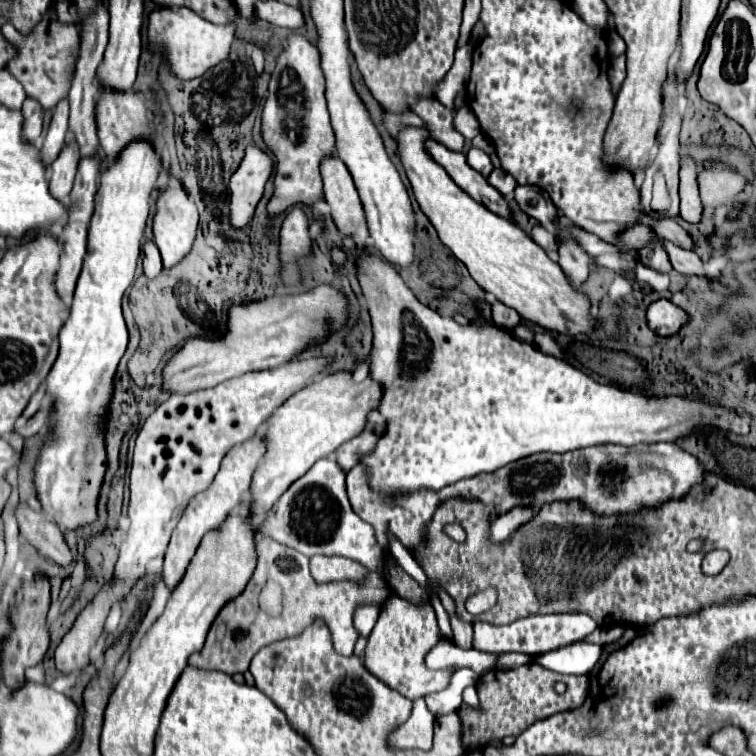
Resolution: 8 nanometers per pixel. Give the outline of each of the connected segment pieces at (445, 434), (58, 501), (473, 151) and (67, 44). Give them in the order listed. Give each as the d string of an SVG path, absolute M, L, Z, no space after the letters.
M338 154L324 158L320 174L324 182L324 196L330 204L338 230L344 236L356 238L354 244L362 246L366 252L360 256L358 278L372 316L374 342L370 350L370 378L382 386L382 398L376 410L386 418L386 432L380 436L370 454L360 456L360 464L366 470L368 486L380 496L398 498L420 490L438 492L458 480L474 478L482 472L494 472L536 452L568 452L608 442L622 446L664 440L672 442L690 434L694 426L706 424L734 434L748 434L748 424L724 408L674 396L646 398L610 384L598 384L584 372L572 368L568 362L544 354L536 344L518 340L508 330L480 322L468 322L462 326L452 316L442 316L428 308L408 290L392 264L384 262L380 254L374 252L354 180Z
M134 138L116 158L108 158L108 168L100 174L100 188L96 192L96 206L88 228L88 252L84 256L84 266L76 284L74 302L70 316L60 328L60 352L46 376L44 392L52 402L50 412L50 438L44 442L36 466L34 466L34 488L42 512L48 520L58 524L62 530L78 530L90 526L92 514L98 514L98 494L102 488L100 478L106 474L106 466L100 460L100 422L104 424L108 404L114 394L114 378L118 364L126 352L128 330L122 318L122 296L134 280L136 262L140 256L142 234L146 230L146 220L150 214L150 194L156 188L156 180L162 172L162 152L156 150L152 138Z
M470 148L468 154L466 154L466 160L468 160L468 164L474 170L478 170L484 176L488 176L492 172L492 168L494 168L492 162L490 162L490 158L488 158L488 154L484 150L478 150L478 148Z
M48 8L42 22L36 26L36 33L24 35L16 32L16 28L12 24L4 24L2 34L18 50L16 58L10 60L6 68L22 82L26 96L36 98L44 110L54 108L62 98L68 96L72 80L74 80L74 72L76 72L78 50L80 50L78 28L74 24L62 26L54 14L54 8Z

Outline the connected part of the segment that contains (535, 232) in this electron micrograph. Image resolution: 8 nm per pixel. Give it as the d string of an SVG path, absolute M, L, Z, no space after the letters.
M536 224L534 228L532 228L532 238L544 248L544 250L552 250L552 244L554 244L554 240L552 240L552 236L540 226L540 224Z

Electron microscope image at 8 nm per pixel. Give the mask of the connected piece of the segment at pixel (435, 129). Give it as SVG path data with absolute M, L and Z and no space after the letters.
M418 100L416 106L412 106L412 110L416 110L416 114L424 120L424 124L428 124L432 140L444 144L448 150L454 150L454 152L464 150L466 140L454 128L452 110L448 110L438 100Z

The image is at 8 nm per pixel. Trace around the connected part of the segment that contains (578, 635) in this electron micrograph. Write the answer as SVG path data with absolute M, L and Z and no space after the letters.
M546 614L546 616L528 616L512 624L494 626L488 622L474 624L474 642L472 646L482 652L500 654L500 652L524 652L524 654L544 654L558 650L562 646L584 640L598 628L596 620L588 614Z

